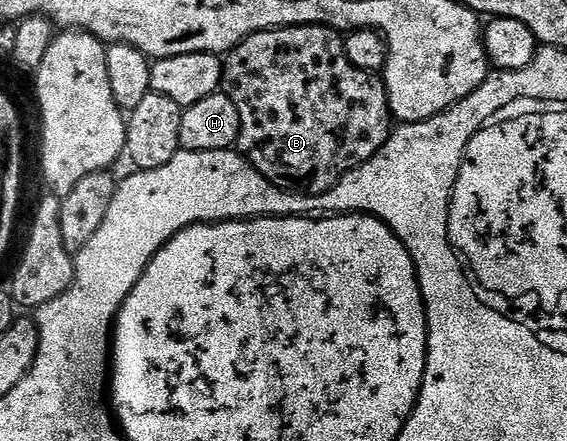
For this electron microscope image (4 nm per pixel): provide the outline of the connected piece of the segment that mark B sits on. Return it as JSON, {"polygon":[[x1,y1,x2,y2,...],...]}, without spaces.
{"polygon":[[327,26,277,28,249,36,244,42,231,49,223,58,223,85,221,90,222,93,229,96,229,100,233,100,233,104,237,104,237,116,241,116,237,149,254,170,261,172,261,176,270,180,272,186,279,186,283,190,308,196,323,194,326,190,332,190,350,170,356,170,358,166,365,164,365,160,373,157,387,143,387,138,393,129,387,85,378,73,362,70,353,64,349,64,349,56,345,56,343,40,344,35,340,31,331,30]]}

